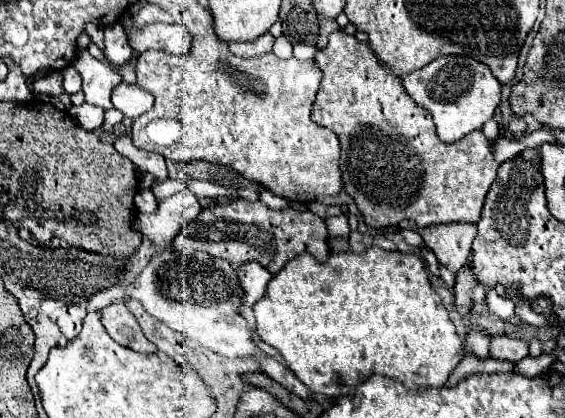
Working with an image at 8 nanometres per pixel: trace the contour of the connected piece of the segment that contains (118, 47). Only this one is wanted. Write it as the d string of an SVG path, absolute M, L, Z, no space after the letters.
M119 22L105 28L105 56L109 64L125 64L131 58L131 46L125 40L125 30Z

